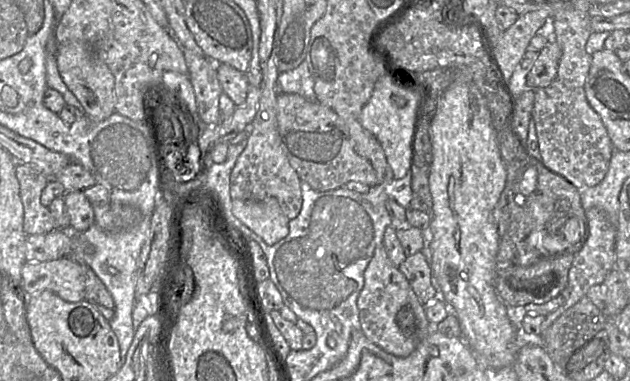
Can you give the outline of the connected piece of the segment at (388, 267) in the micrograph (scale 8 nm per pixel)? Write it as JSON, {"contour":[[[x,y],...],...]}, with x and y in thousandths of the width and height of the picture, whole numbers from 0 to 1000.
{"contour":[[[608,640],[597,648],[578,711],[578,751],[567,782],[573,866],[605,916],[630,937],[648,937],[689,856],[644,727],[617,680]]]}

